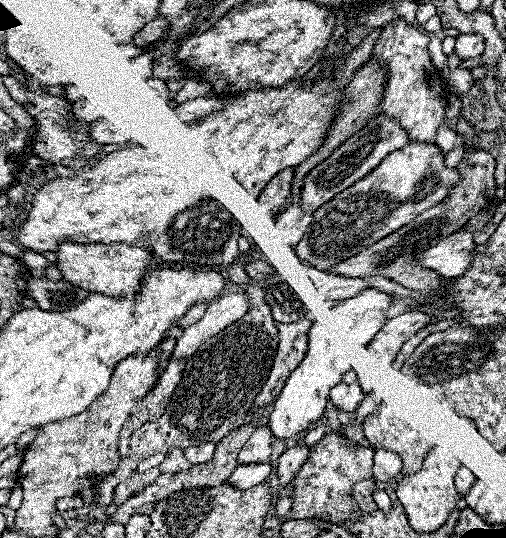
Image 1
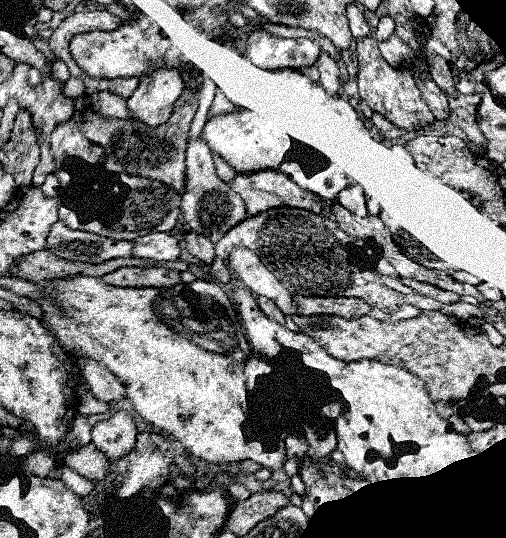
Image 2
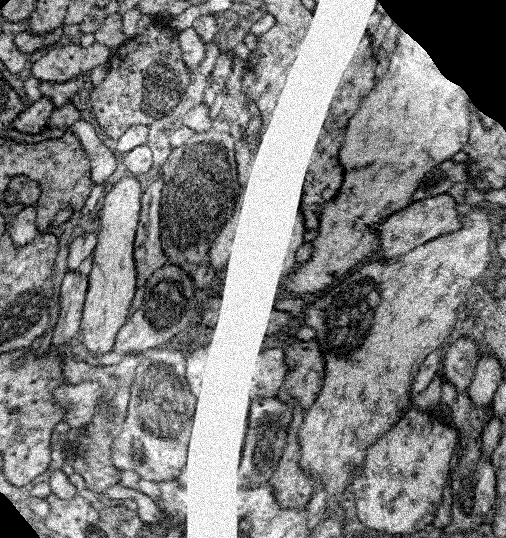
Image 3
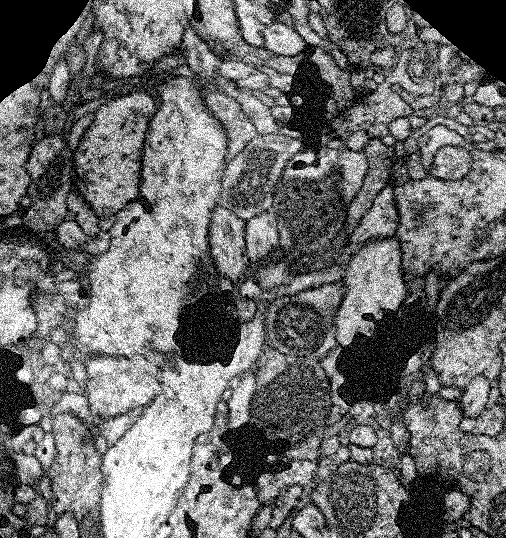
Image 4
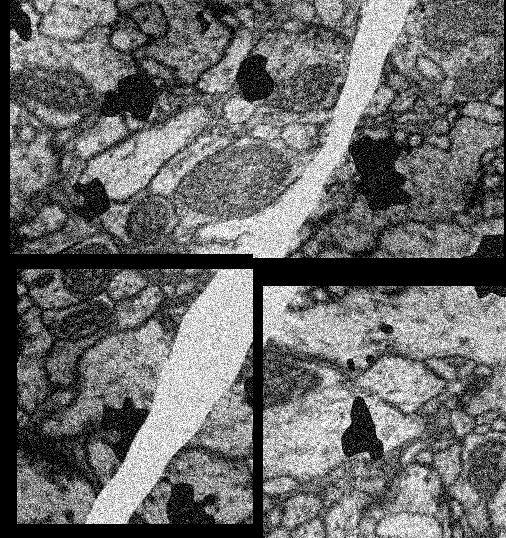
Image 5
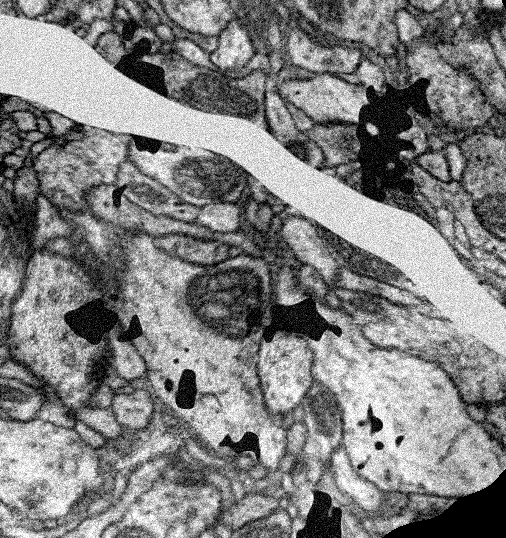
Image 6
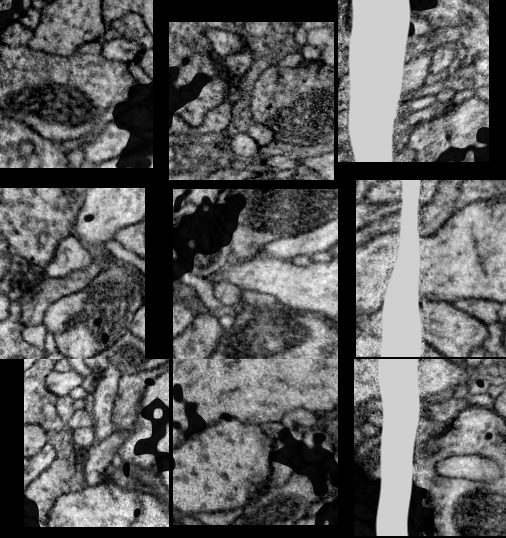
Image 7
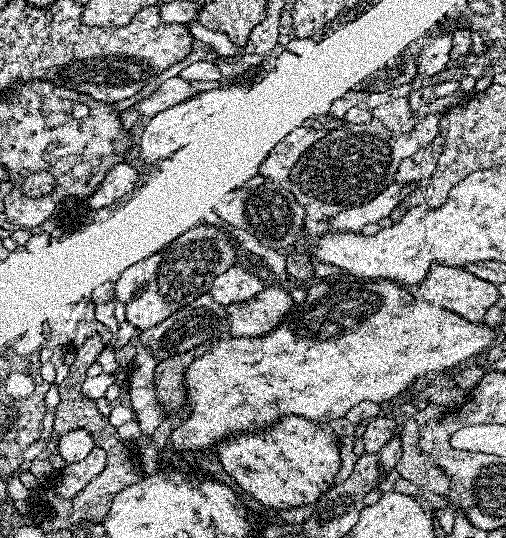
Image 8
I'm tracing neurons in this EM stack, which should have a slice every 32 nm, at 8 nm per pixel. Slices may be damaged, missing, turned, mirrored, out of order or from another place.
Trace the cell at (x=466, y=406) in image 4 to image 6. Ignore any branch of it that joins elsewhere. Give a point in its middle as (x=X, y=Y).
(x=407, y=26)

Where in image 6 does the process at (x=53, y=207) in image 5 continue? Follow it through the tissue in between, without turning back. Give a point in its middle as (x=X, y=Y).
(x=235, y=49)

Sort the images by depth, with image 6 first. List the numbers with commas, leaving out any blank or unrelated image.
6, 2, 1, 3, 5, 8, 7, 4

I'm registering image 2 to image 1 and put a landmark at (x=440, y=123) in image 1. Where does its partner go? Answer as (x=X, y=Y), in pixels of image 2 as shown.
(x=38, y=199)

